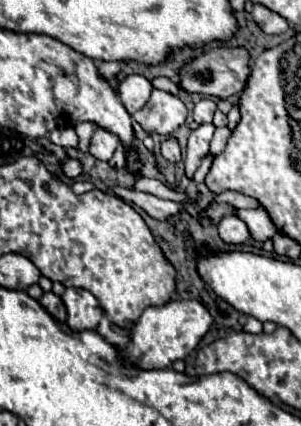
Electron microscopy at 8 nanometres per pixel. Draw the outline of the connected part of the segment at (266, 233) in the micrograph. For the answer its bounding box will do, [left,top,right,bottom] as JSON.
[237,208,277,242]

